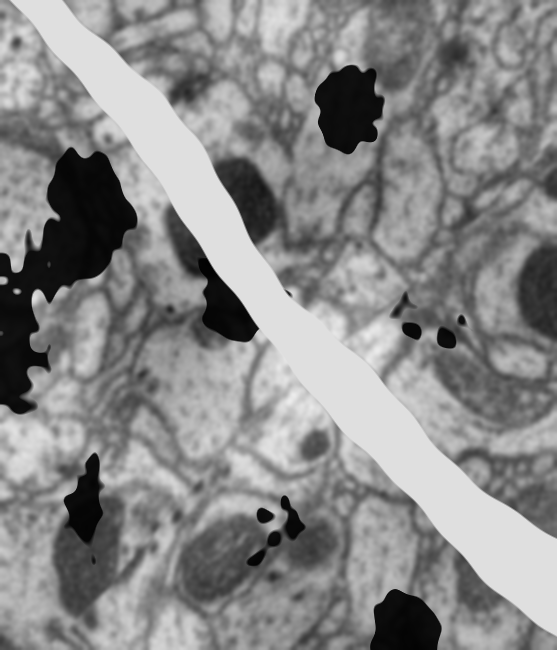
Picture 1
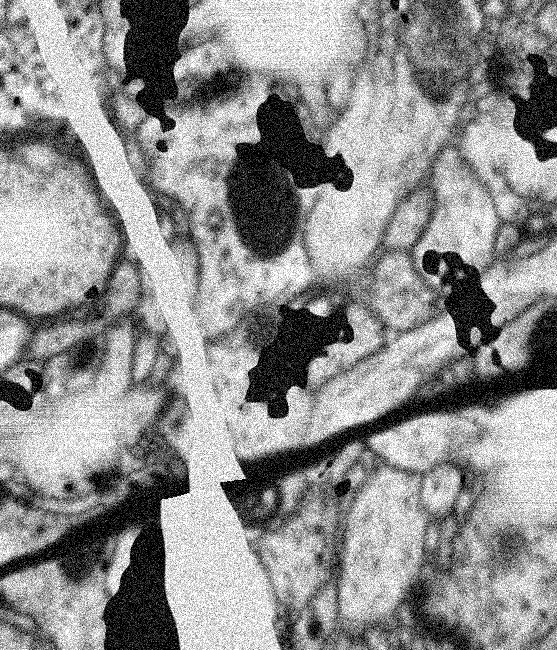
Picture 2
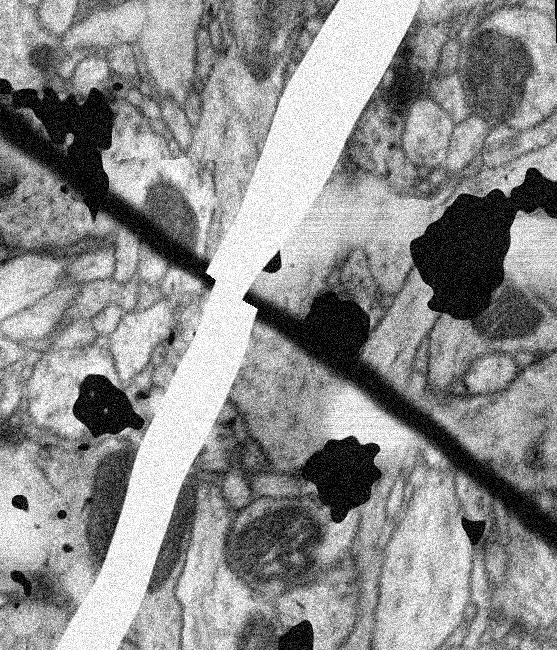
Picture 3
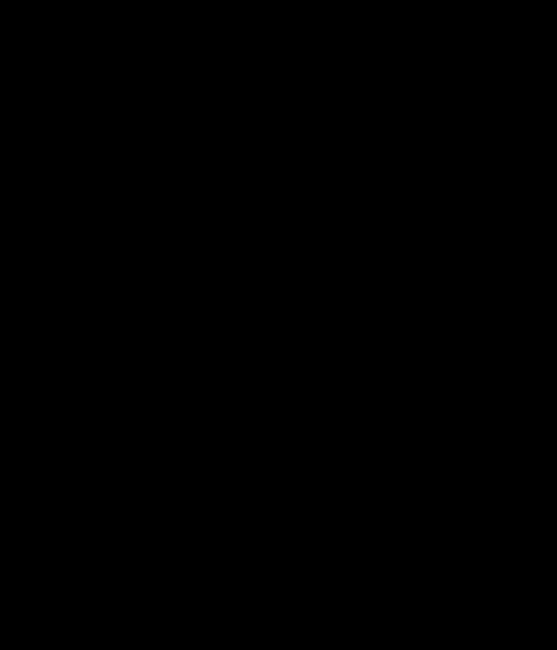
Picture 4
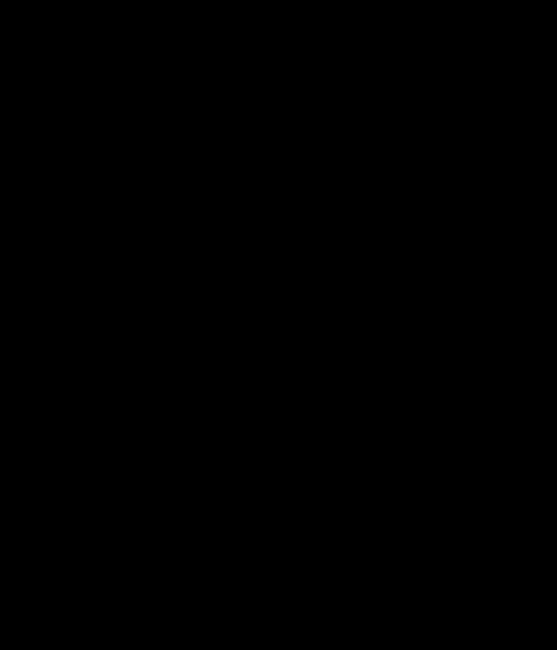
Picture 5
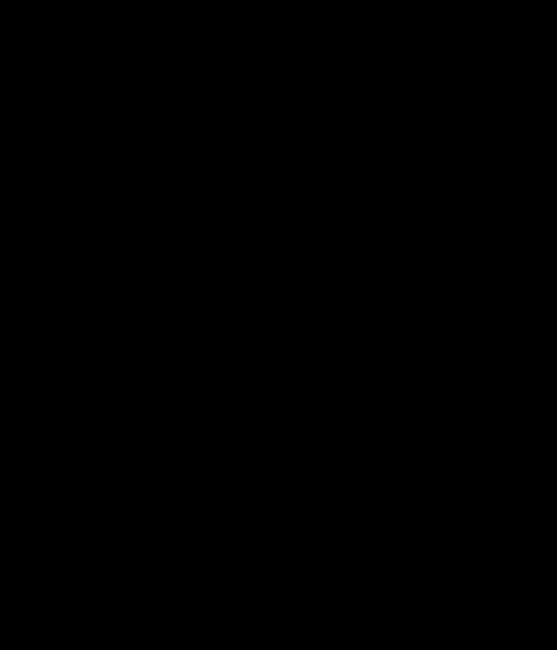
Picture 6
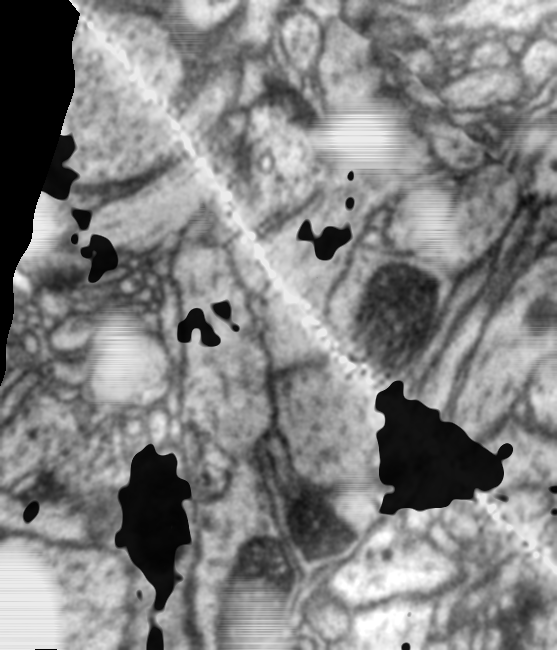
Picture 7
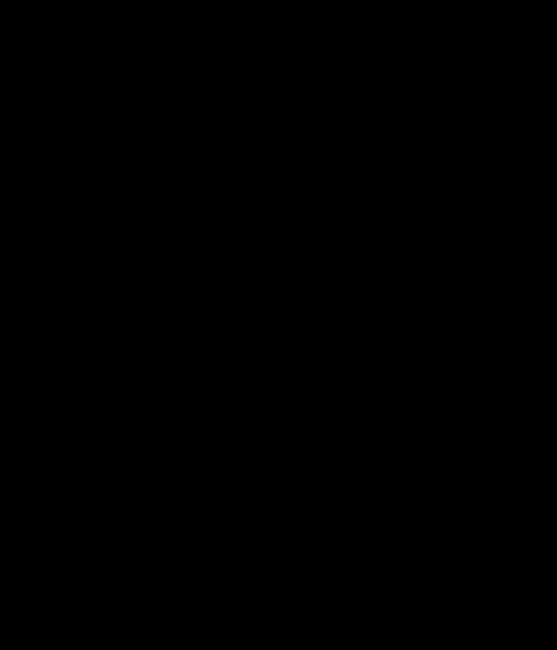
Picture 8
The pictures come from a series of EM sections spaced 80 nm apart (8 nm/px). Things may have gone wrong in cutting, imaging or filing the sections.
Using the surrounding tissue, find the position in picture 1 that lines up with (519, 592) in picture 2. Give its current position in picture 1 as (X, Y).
(496, 618)

